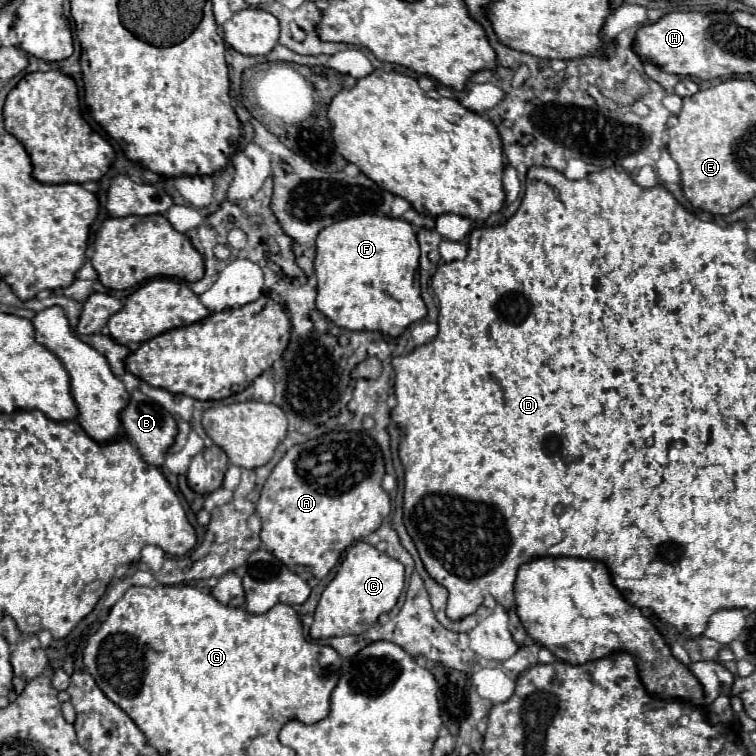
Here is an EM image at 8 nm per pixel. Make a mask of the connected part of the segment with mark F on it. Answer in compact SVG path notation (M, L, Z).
M357 215L325 227L317 237L315 255L317 309L337 327L349 331L379 331L399 337L411 323L425 319L427 307L419 293L419 243L413 227L387 215Z

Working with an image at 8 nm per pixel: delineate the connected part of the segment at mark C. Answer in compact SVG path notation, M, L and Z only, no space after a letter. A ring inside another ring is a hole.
M355 543L347 549L337 575L333 581L325 587L317 609L315 609L315 621L311 625L311 637L313 639L327 639L327 637L339 637L339 635L359 635L361 631L367 631L381 613L387 613L395 607L401 591L403 591L405 571L403 565L389 557L383 551L377 551L369 543Z

